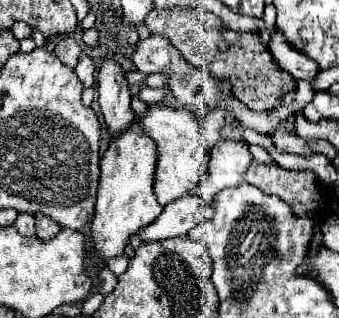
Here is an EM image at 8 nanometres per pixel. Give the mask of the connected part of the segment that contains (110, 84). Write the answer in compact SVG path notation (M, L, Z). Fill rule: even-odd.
M113 56L101 58L97 74L99 106L113 136L121 134L135 120L135 114L131 110L131 92L125 74L127 72Z

